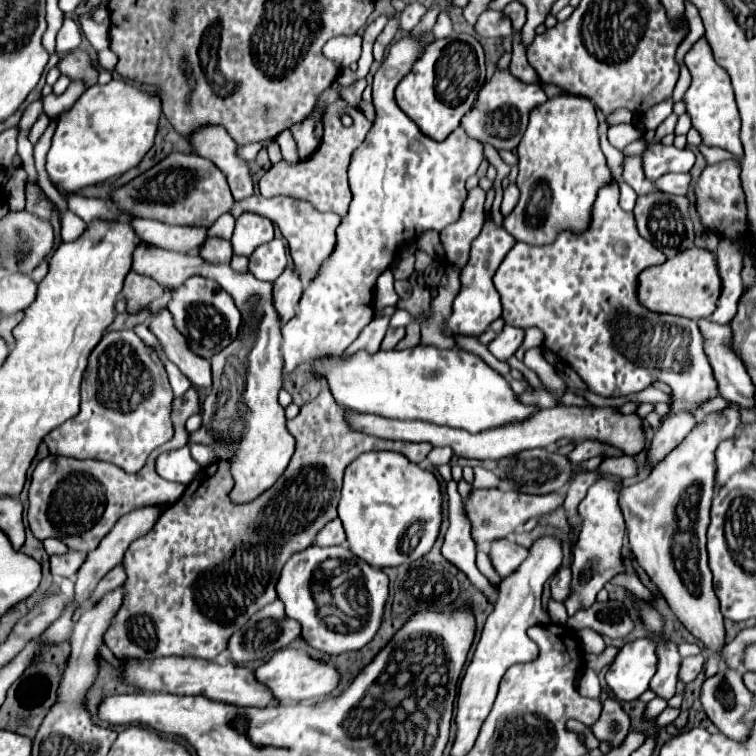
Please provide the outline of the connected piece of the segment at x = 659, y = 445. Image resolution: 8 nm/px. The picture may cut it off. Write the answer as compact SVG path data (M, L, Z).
M676 414L672 418L668 418L660 430L656 430L650 448L646 450L646 458L648 464L654 468L658 466L688 434L690 430L696 426L696 418L692 414Z

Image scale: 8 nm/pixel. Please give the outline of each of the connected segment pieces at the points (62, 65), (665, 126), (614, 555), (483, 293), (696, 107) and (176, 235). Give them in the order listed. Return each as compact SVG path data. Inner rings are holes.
M74 50L70 54L66 54L60 62L58 62L58 68L62 74L70 76L70 80L78 80L78 78L84 78L88 80L88 86L96 84L96 78L98 78L98 70L90 64L90 58L86 52L82 50Z
M670 114L670 116L668 116L668 120L664 120L664 122L658 126L658 130L656 130L656 142L662 142L662 138L664 138L664 136L674 134L674 128L676 128L677 120L678 116L676 116L676 114Z
M602 472L600 478L588 488L586 498L580 502L578 512L582 516L582 530L578 542L574 546L574 562L572 562L572 594L564 600L568 616L574 616L578 610L584 610L596 602L596 594L604 588L608 580L612 580L620 568L620 548L624 544L624 518L618 506L617 486L621 478L608 472Z
M488 214L484 228L480 232L480 236L472 242L472 250L470 250L470 258L466 262L466 266L462 268L460 274L460 292L454 298L452 304L452 314L446 318L446 328L452 334L462 334L462 336L480 336L496 318L500 318L502 314L502 306L500 306L500 296L492 284L492 276L498 270L500 262L504 260L504 256L508 254L508 250L516 244L516 238L512 238L512 234L506 232L504 226L498 226L494 222L494 218Z
M704 36L688 50L686 66L692 74L692 84L690 84L688 92L684 94L682 102L686 104L686 112L692 118L692 126L700 132L702 142L706 146L720 146L720 148L732 152L736 158L742 158L742 142L740 142L742 122L740 122L734 90L730 86L730 76L714 60L712 48Z
M138 218L134 222L134 228L144 242L186 254L194 254L208 234L208 226L170 226L158 220L144 218Z

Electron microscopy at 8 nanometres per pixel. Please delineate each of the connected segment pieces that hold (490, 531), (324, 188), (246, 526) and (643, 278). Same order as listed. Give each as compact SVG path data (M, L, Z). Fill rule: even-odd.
M500 488L472 490L470 502L466 502L466 514L472 520L472 538L482 551L489 554L492 540L506 538L510 532L522 526L530 516L546 514L558 508L562 502L564 502L564 496L556 492L546 494L546 496L532 496L532 494L522 494L516 490L500 490Z
M338 98L334 104L328 106L328 110L322 118L322 124L324 124L324 136L322 136L318 150L314 152L314 156L308 160L298 160L298 162L280 160L278 164L272 164L272 168L260 178L258 188L260 188L262 196L288 194L294 198L310 200L316 206L316 210L320 210L320 212L334 212L338 216L344 216L348 212L348 202L352 200L352 194L348 188L348 178L346 178L348 162L350 162L352 152L364 142L372 122L368 122L366 116L358 108L354 108L348 102L344 102L342 98ZM344 114L352 118L350 126L342 124Z
M322 384L318 398L306 402L300 408L296 418L286 420L286 428L296 438L292 460L274 486L262 492L256 500L248 504L232 502L232 460L214 462L196 474L180 500L162 512L156 526L144 538L138 538L128 546L122 560L128 574L124 606L120 608L120 614L116 614L108 636L104 636L106 646L114 652L116 658L156 660L164 656L190 656L214 660L228 648L230 636L240 630L252 614L278 598L276 582L288 558L312 546L316 534L326 526L326 522L338 516L336 508L340 502L342 478L346 466L352 460L372 450L394 450L408 456L412 462L422 464L432 450L428 442L414 444L380 440L348 430L348 424L344 422L344 408L334 402L326 384Z
M690 248L668 258L664 264L650 266L638 276L636 284L638 302L656 314L684 316L692 320L710 318L716 310L716 300L720 296L720 278L716 274L716 256L704 248Z

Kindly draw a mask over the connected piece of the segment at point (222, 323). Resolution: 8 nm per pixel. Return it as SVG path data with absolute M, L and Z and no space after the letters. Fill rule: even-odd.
M190 276L182 286L168 290L166 294L166 310L172 314L178 332L186 338L192 352L200 354L202 358L212 358L236 338L240 326L240 312L218 282L202 276Z

